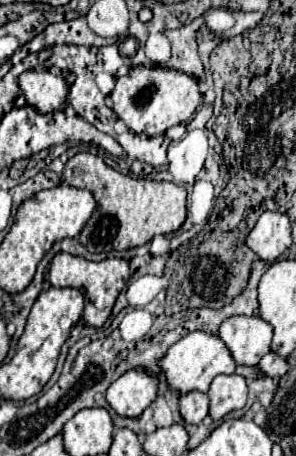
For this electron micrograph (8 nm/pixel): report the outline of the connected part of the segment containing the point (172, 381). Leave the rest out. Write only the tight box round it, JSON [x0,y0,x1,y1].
[159,330,237,396]

